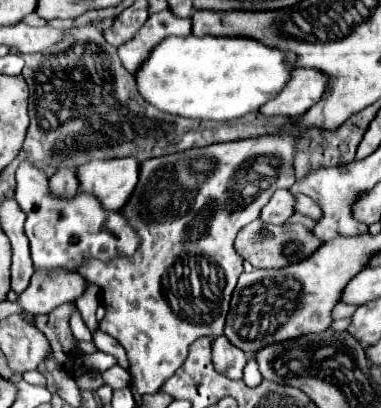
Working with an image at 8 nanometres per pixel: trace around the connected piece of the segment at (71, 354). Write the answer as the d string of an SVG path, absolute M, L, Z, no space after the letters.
M62 304L56 310L48 312L48 314L36 315L34 324L38 326L40 332L46 334L46 338L52 344L54 350L54 358L60 364L70 362L72 358L76 358L78 354L88 354L94 352L96 346L94 342L78 341L74 338L74 334L70 332L70 314L76 310L76 304Z

